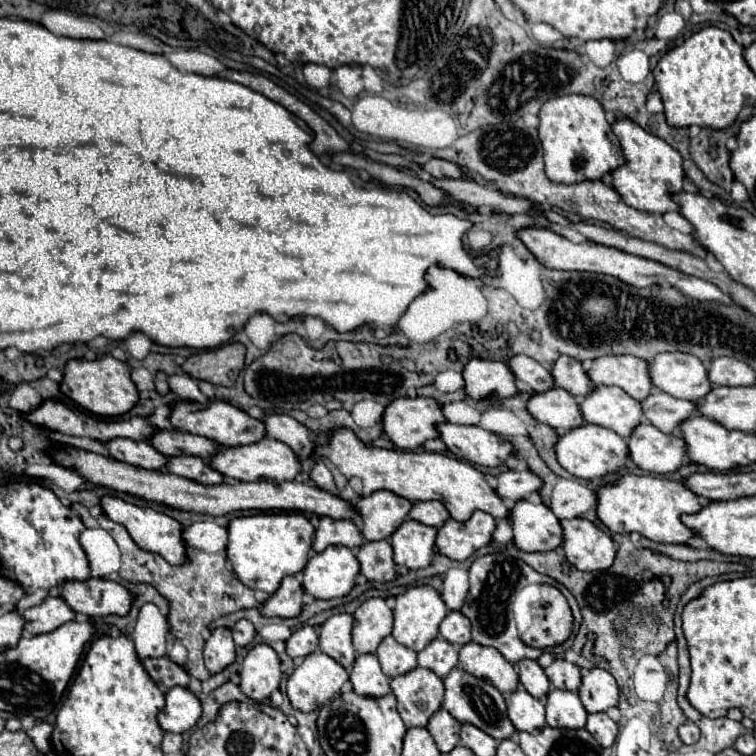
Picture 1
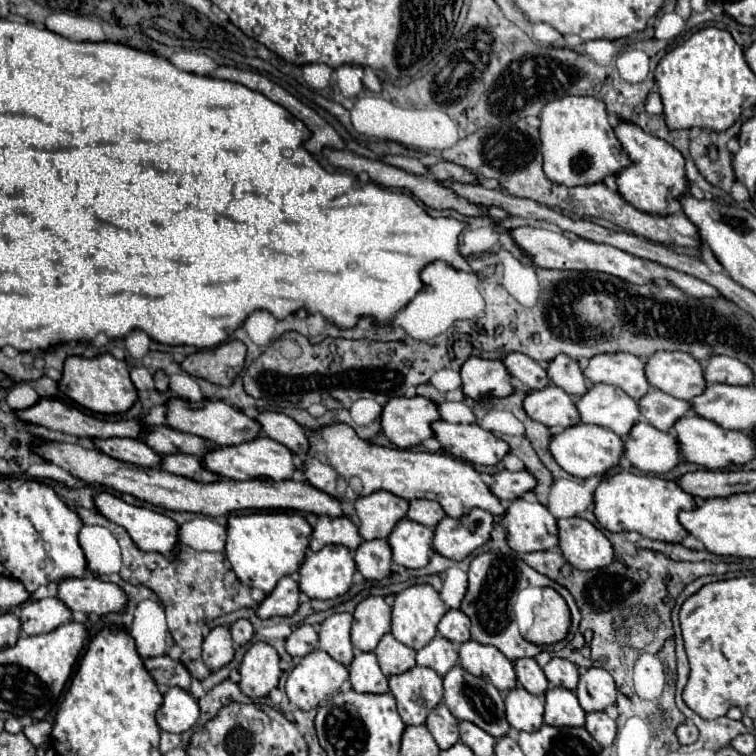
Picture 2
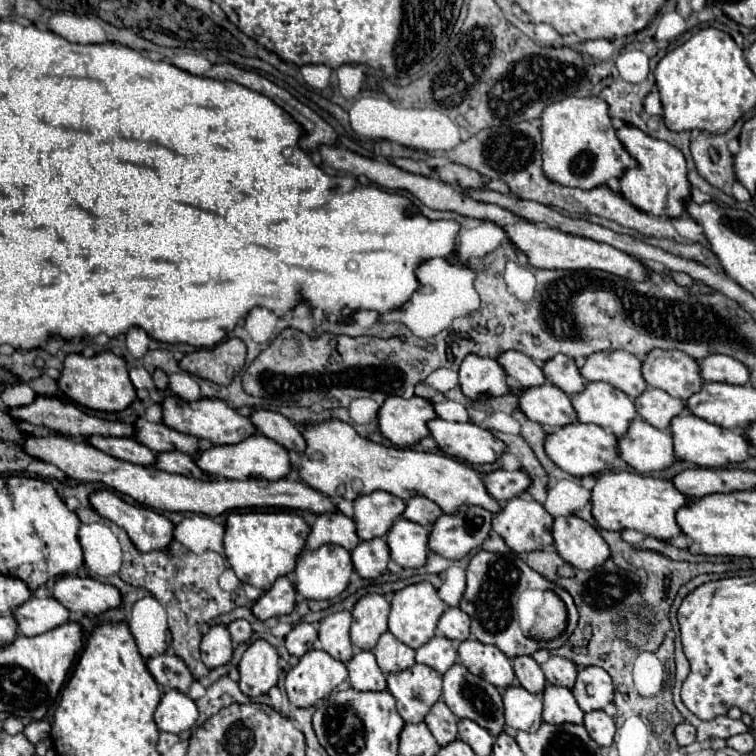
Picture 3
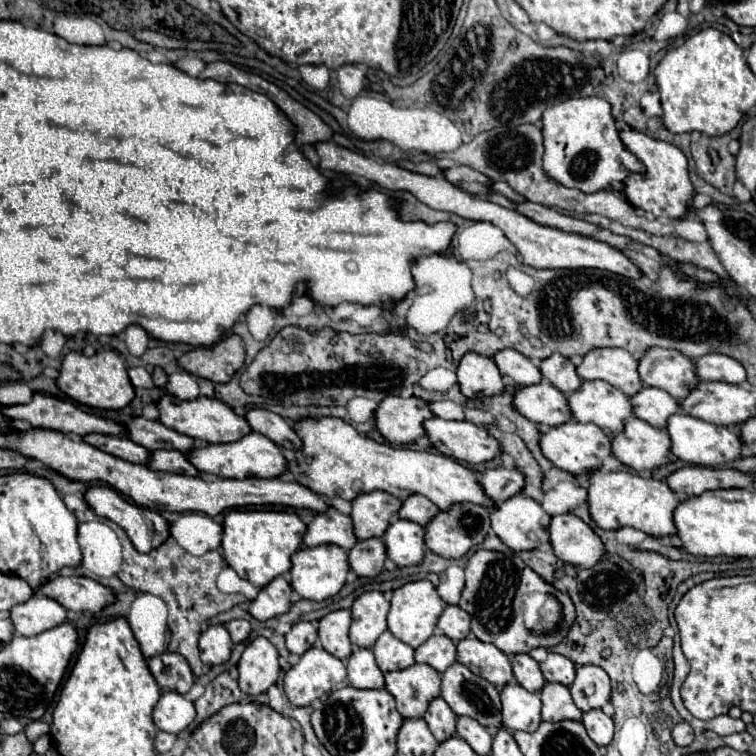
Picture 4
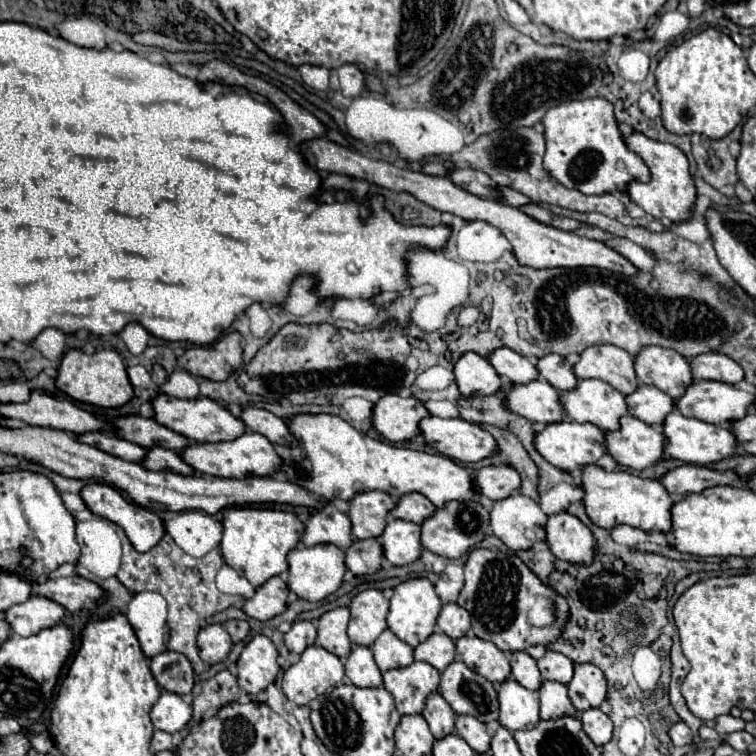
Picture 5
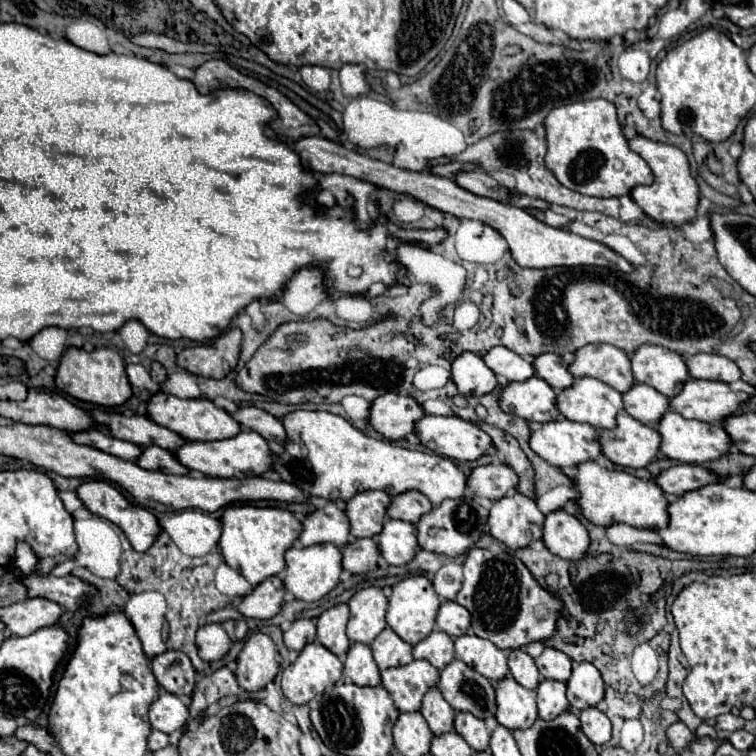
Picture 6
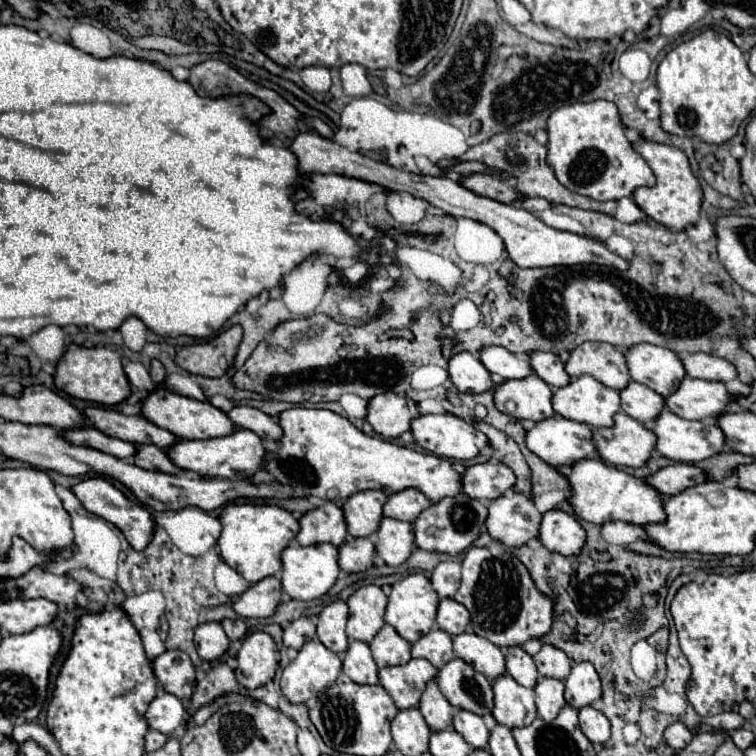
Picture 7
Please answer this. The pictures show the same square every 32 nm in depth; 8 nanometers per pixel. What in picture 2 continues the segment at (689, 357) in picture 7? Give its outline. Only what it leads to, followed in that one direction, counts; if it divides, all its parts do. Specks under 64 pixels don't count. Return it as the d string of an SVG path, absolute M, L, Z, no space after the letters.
M712 356L704 368L704 374L710 384L746 386L754 380L752 370L744 362L730 356Z

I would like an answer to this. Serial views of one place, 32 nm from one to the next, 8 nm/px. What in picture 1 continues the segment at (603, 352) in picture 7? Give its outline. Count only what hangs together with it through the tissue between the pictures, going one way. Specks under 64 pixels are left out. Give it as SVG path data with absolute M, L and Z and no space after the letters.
M636 356L598 358L588 376L596 386L618 386L636 400L644 400L654 388L648 376L648 362Z

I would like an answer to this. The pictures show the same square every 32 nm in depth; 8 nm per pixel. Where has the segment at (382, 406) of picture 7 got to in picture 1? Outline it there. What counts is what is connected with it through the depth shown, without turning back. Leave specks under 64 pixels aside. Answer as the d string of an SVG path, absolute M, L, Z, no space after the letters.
M416 396L416 398L398 398L394 400L386 412L384 412L384 432L386 436L402 450L416 450L418 446L422 446L426 440L430 438L438 438L440 432L438 432L438 424L444 422L444 412L442 412L442 406L434 400L434 398L422 398L422 396Z

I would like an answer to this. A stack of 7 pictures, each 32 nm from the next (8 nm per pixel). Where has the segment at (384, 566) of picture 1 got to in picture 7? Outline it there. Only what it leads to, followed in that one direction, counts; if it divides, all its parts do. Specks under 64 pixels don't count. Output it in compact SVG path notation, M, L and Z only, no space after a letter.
M352 538L340 548L340 568L344 572L364 572L374 566L376 548L370 538Z

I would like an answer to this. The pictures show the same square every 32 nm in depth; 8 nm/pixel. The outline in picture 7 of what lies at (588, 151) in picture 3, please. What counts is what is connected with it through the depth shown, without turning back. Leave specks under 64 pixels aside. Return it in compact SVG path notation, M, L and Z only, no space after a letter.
M594 100L584 104L568 104L556 108L546 124L548 132L548 166L560 184L568 190L590 196L594 200L620 200L632 196L640 186L654 186L656 178L646 160L632 148L624 136L624 124L616 104Z

